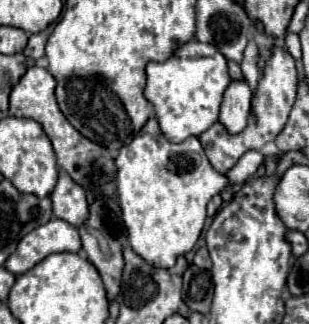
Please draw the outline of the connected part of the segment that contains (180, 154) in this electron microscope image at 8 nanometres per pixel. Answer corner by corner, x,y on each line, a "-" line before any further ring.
150,118
140,130
140,134
120,150
116,158
116,166
118,166
118,198
120,198
122,218
128,230
130,246
146,262
152,262
154,266
160,268
172,268
176,264
176,258
180,254
190,252
198,242
206,222
206,204
208,200
212,200
212,196
222,194
228,188
228,178
212,168
196,136
180,144
172,144
168,138
164,138
156,118

